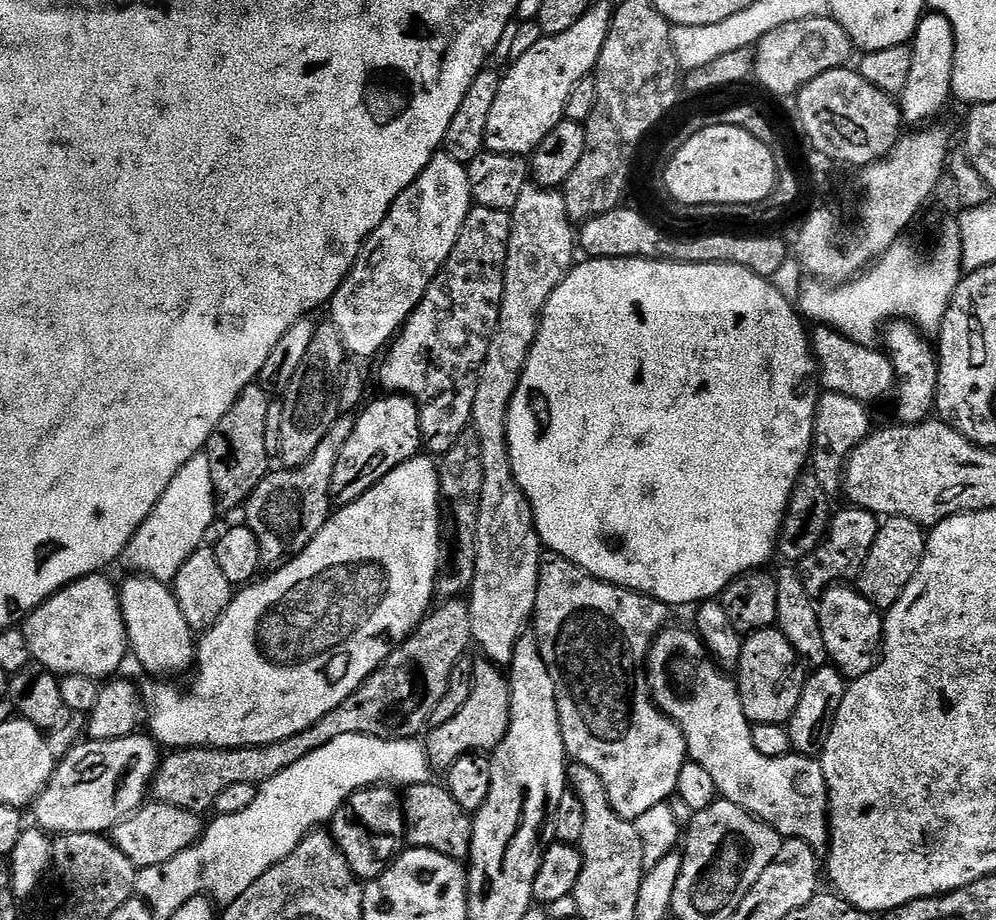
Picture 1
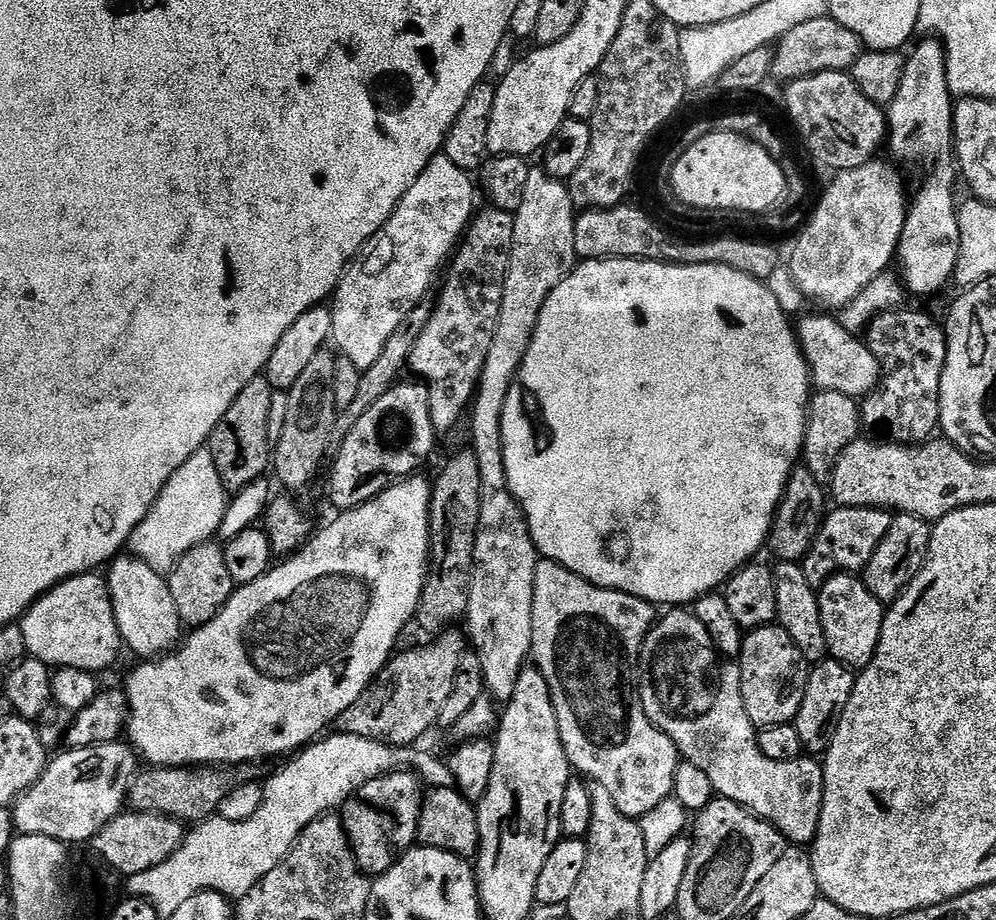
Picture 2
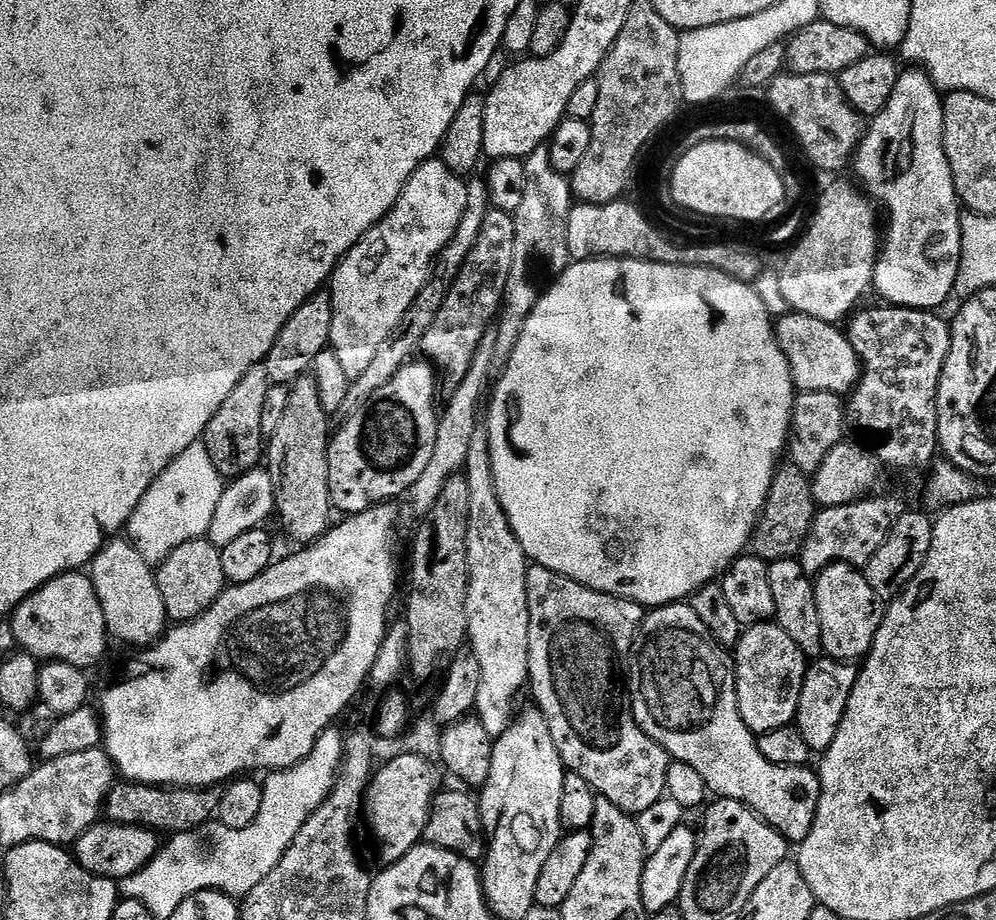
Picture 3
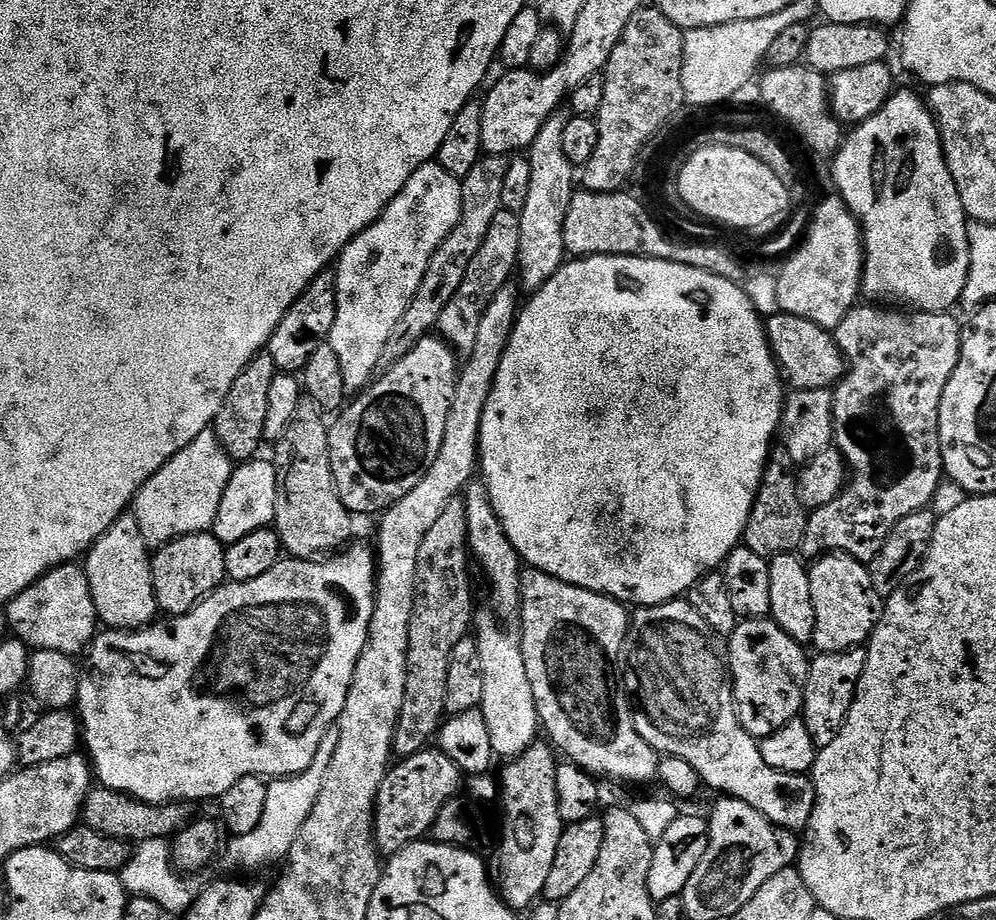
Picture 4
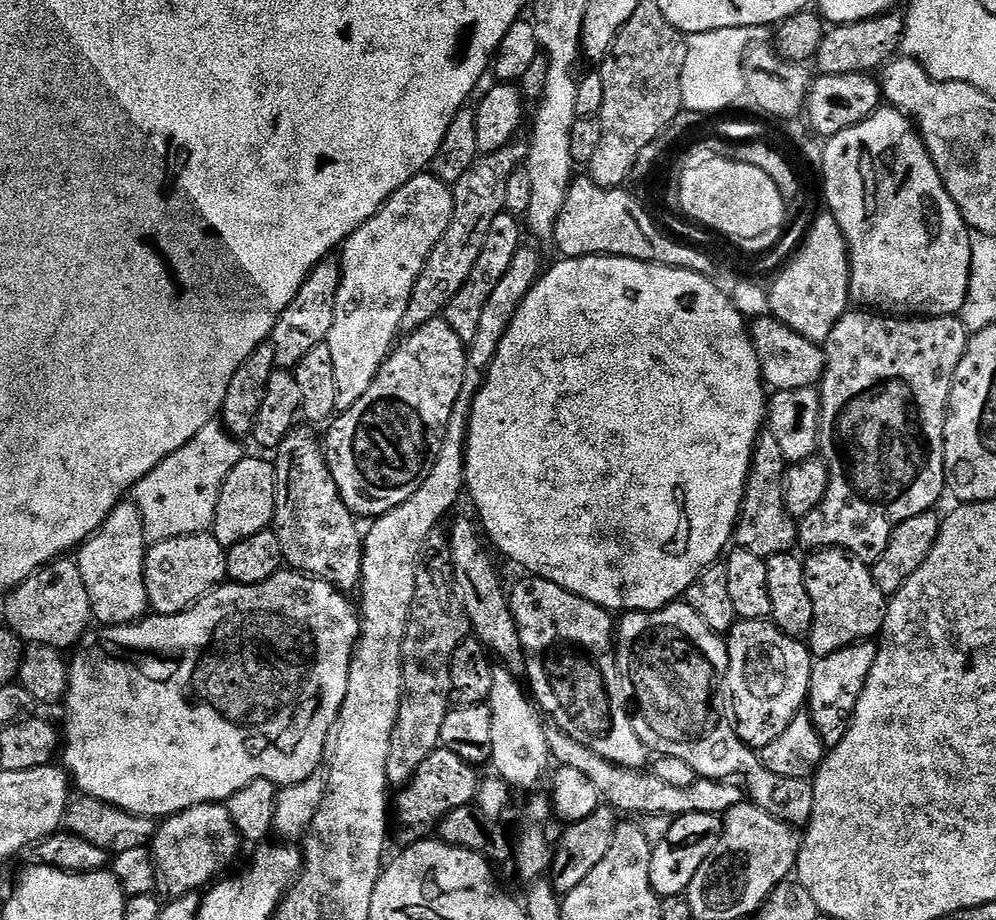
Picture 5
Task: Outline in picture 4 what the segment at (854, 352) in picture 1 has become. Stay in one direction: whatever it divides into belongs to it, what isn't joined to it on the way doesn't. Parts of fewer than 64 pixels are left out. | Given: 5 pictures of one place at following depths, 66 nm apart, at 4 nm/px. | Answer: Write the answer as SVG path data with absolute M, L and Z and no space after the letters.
M781 312L767 317L765 332L781 373L793 389L831 389L844 378L846 358L835 337L814 322Z

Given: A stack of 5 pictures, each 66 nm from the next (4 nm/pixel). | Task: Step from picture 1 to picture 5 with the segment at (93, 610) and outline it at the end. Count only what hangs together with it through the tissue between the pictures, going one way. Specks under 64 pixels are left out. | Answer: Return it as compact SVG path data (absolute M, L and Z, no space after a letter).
M72 558L45 564L35 576L26 578L17 588L13 588L3 604L7 627L21 636L25 645L45 644L72 650L93 623L90 594L86 594L86 582L82 582L80 568Z

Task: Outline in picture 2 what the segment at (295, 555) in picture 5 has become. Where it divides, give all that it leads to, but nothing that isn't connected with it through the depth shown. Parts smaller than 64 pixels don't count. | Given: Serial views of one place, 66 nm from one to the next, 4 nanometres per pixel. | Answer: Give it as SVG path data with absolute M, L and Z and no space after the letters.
M328 350L314 354L298 382L289 388L286 422L282 422L282 434L274 442L270 464L276 468L276 476L288 488L304 488L320 472L324 455L333 443L331 428L336 422L337 407L334 402L334 374L337 357Z

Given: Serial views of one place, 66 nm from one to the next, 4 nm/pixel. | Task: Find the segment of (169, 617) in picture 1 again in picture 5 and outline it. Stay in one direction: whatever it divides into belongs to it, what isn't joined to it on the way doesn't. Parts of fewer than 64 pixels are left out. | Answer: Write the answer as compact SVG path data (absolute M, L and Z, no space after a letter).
M121 502L106 522L78 549L76 564L90 594L92 618L97 625L134 624L149 615L144 563L150 541L144 537L142 514L134 502Z

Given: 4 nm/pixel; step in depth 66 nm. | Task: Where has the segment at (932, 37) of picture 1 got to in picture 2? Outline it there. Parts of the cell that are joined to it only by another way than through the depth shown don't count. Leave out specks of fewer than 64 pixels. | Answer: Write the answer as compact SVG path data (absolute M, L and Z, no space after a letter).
M924 38L912 53L907 53L902 86L898 86L898 94L894 94L886 108L886 148L897 161L892 160L897 165L917 164L924 171L924 181L916 197L911 197L895 257L900 264L903 287L916 296L932 296L942 291L956 274L958 199L952 193L952 187L956 180L958 184L958 165L954 159L953 107L954 97L946 82L944 46L935 38Z

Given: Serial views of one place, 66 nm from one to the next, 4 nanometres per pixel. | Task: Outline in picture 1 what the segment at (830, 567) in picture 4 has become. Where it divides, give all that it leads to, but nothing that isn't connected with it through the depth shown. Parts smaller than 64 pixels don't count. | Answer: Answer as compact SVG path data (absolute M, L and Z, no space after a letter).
M837 586L826 590L819 597L818 607L822 639L826 641L831 667L840 669L840 673L849 681L870 674L880 658L884 642L884 616L881 609L874 607L852 586Z

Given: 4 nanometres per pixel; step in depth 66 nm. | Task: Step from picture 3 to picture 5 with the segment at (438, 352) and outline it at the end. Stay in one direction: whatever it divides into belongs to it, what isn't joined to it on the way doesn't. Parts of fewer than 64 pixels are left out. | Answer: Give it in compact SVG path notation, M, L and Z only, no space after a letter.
M509 211L498 214L494 218L494 223L490 225L490 234L486 238L486 246L482 246L482 254L478 254L478 262L474 262L474 270L470 270L470 278L458 294L446 306L443 319L462 338L465 346L474 342L474 334L478 334L478 322L482 319L482 309L486 307L486 302L490 302L490 294L494 294L494 286L498 286L499 280L506 275L506 270L510 270L510 262L514 262L514 254L518 254L522 243L520 237L522 224L515 215Z

